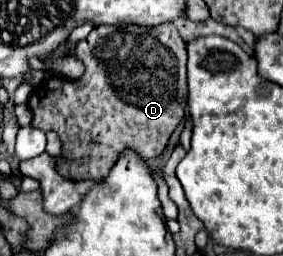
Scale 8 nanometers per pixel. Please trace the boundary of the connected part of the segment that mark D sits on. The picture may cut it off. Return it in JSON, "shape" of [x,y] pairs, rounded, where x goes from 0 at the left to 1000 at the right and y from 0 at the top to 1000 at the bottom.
{"shape":[[[572,90],[558,105],[488,105],[445,98],[410,113],[403,98],[346,98],[290,152],[261,215],[297,246],[304,277],[283,309],[240,316],[184,301],[184,332],[155,340],[155,363],[106,371],[106,426],[120,441],[113,488],[148,512],[198,512],[219,551],[219,598],[198,613],[198,652],[233,699],[360,699],[389,668],[403,621],[424,590],[466,574],[509,621],[558,613],[608,512],[650,457],[650,410],[664,379],[657,340],[657,168],[643,160],[629,113],[608,90]]]}

